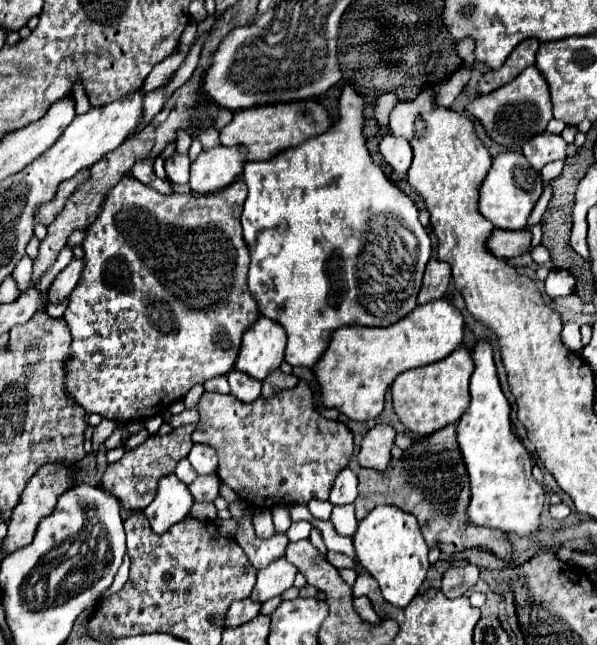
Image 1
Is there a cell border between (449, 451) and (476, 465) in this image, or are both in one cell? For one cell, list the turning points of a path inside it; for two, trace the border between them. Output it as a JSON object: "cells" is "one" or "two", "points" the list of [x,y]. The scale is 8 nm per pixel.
{"cells":"two","points":[[457,422],[457,443],[463,454],[463,459],[466,461],[467,473],[470,479],[471,498],[467,515],[475,525],[500,529],[509,534]]}

